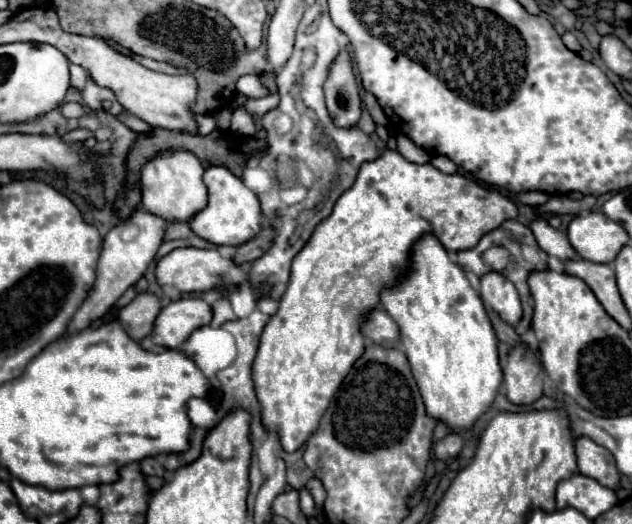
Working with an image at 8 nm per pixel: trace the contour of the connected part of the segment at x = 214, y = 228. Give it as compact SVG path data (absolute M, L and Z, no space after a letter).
M210 167L204 173L204 183L208 187L208 205L192 217L190 227L192 231L214 243L214 245L228 245L228 247L240 247L242 243L256 237L260 231L260 201L258 197L226 167Z

